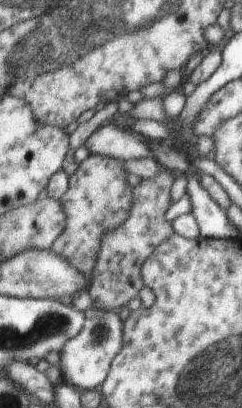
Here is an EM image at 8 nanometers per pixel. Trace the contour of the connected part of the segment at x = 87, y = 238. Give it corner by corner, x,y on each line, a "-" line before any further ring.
90,154
80,163
78,170
69,177
69,189
60,199
67,225
64,232
50,247
82,272
91,285
94,263
101,245
102,235
117,228
129,215
132,206
132,187
127,183
122,161
99,154

